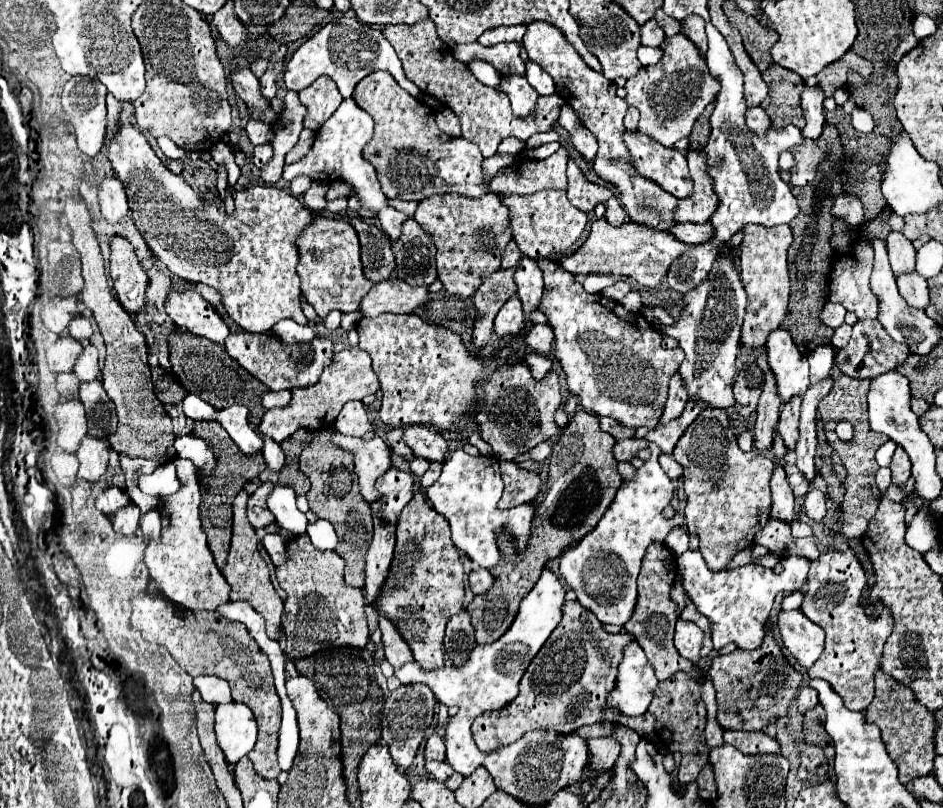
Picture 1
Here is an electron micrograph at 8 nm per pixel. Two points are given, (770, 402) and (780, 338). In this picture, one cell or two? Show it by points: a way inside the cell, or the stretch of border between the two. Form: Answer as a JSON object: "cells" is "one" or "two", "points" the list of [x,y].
{"cells":"two","points":[[764,347],[766,349],[767,363],[769,364],[769,367],[771,368],[771,371],[773,372],[775,378],[776,394],[781,398],[782,404]]}

